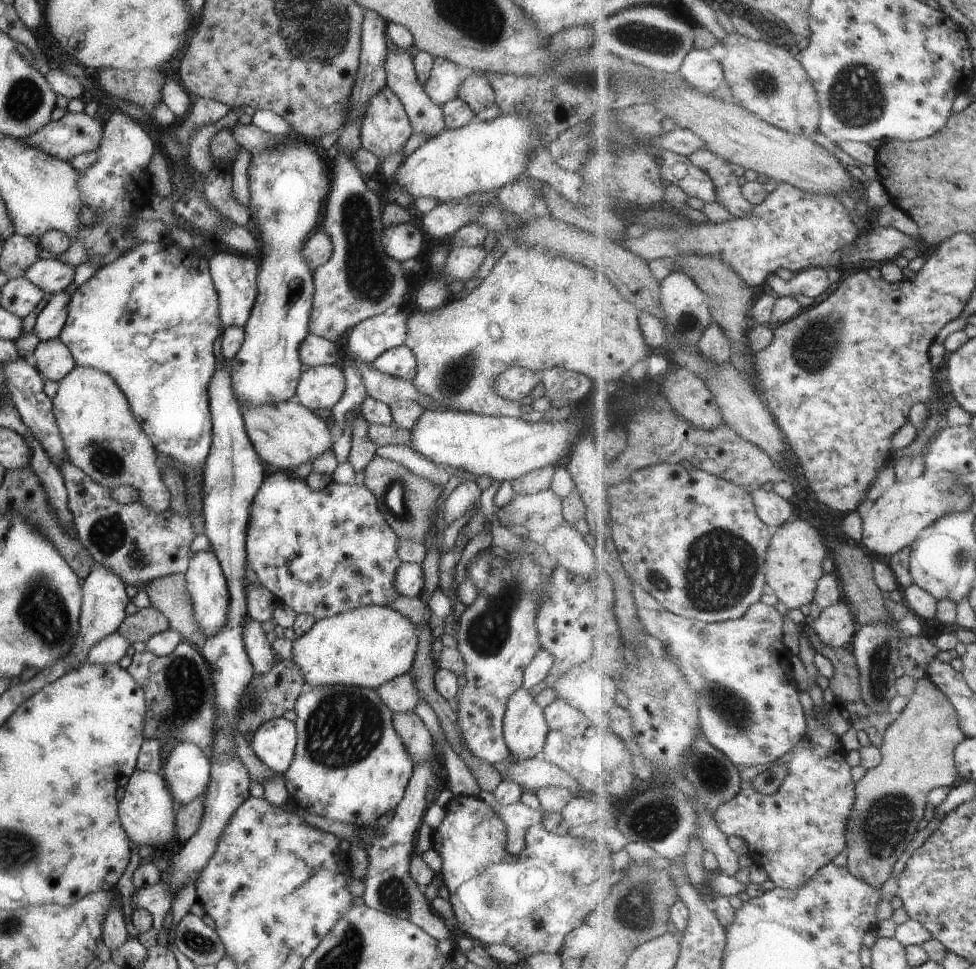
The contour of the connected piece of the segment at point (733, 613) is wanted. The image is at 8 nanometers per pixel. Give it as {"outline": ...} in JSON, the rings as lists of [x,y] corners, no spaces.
{"outline":[[[659,463],[633,472],[626,481],[611,486],[609,494],[612,521],[611,530],[605,536],[610,543],[617,547],[630,578],[640,584],[649,594],[652,594],[668,611],[688,619],[718,623],[745,616],[755,603],[759,603],[761,596],[769,591],[766,584],[766,558],[773,529],[767,526],[762,518],[759,518],[752,493],[747,492],[742,486],[737,486],[735,483],[693,466],[683,468],[679,463]]]}

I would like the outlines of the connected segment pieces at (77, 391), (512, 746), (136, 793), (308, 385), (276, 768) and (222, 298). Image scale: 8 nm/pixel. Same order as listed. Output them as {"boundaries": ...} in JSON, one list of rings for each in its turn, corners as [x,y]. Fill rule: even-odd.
{"boundaries":[[[[75,365],[57,384],[52,411],[67,460],[103,488],[133,487],[139,491],[137,501],[147,510],[165,512],[170,495],[159,475],[156,450],[135,422],[115,381],[95,367]]],[[[519,687],[508,698],[502,716],[504,743],[514,760],[537,756],[548,731],[542,708],[533,698]]],[[[137,771],[129,776],[125,794],[118,802],[118,820],[122,830],[134,846],[146,844],[155,851],[167,848],[174,833],[175,803],[166,788],[164,779],[154,771]]],[[[335,364],[309,367],[300,374],[294,400],[313,409],[330,409],[344,389],[342,370]]],[[[278,717],[263,722],[252,734],[249,746],[267,769],[282,774],[293,759],[296,741],[294,724]]],[[[215,251],[208,259],[208,269],[218,296],[217,314],[224,327],[244,326],[257,292],[258,264],[249,255]]]]}

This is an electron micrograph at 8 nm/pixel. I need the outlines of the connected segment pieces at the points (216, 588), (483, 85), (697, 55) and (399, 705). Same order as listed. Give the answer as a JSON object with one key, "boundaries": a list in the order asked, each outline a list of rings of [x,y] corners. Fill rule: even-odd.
{"boundaries":[[[[209,549],[197,551],[190,556],[188,567],[184,572],[187,593],[192,600],[192,612],[196,625],[204,634],[204,639],[214,636],[222,629],[226,621],[227,603],[229,600],[227,583],[215,553]]],[[[477,72],[469,73],[459,85],[456,97],[476,114],[495,102],[494,92],[488,80]]],[[[691,49],[679,73],[701,92],[716,91],[727,82],[723,60],[711,55],[709,49]]],[[[405,671],[398,677],[387,679],[387,682],[380,684],[375,690],[379,700],[392,713],[412,711],[419,700],[414,680],[409,671]]]]}

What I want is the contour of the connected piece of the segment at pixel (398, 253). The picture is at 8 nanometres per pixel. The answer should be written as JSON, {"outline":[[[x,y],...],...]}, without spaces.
{"outline":[[[397,223],[382,228],[380,243],[384,253],[398,263],[415,258],[423,244],[423,234],[408,223]]]}

